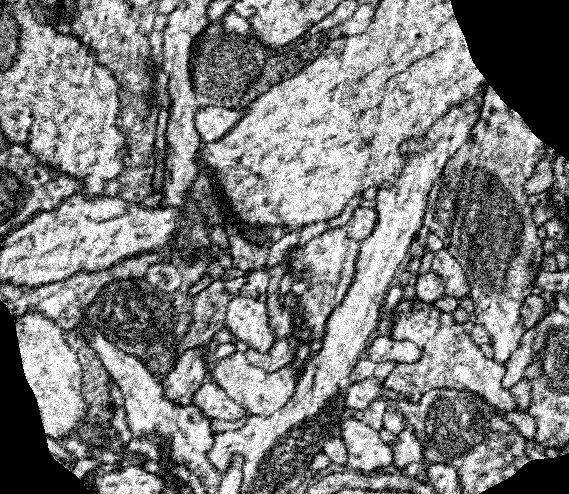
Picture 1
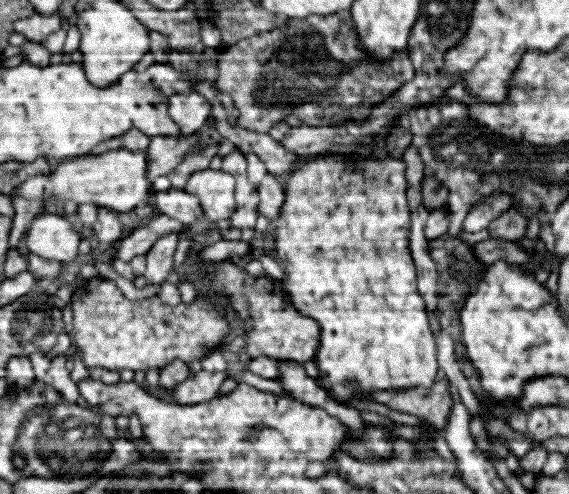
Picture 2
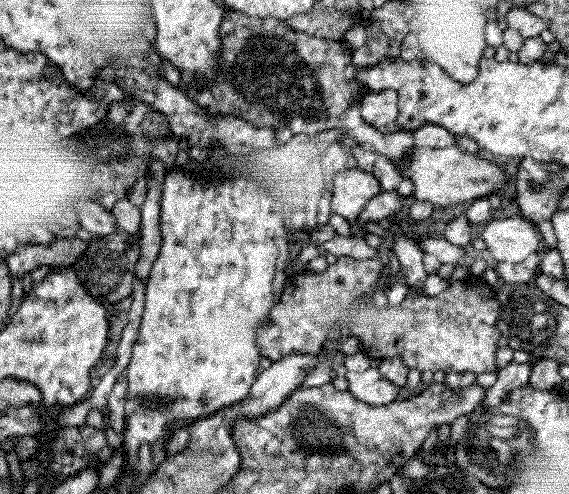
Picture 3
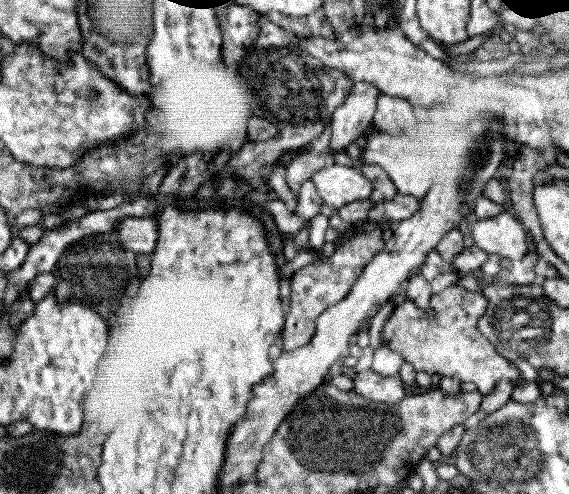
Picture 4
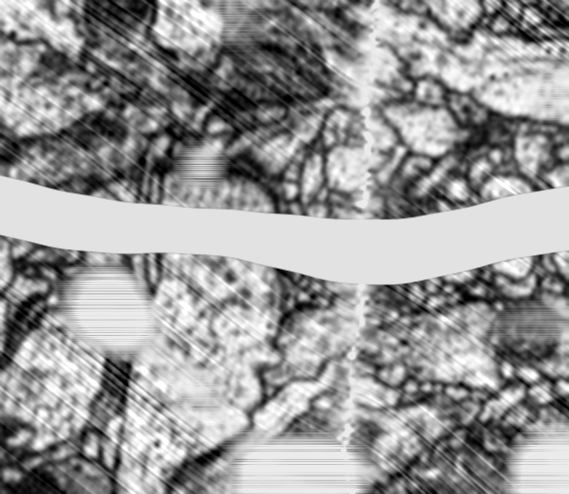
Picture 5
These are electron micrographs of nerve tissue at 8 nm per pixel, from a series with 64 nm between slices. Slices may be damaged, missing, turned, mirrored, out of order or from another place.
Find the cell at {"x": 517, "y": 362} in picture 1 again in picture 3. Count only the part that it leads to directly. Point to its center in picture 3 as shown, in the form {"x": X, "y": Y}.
{"x": 514, "y": 376}

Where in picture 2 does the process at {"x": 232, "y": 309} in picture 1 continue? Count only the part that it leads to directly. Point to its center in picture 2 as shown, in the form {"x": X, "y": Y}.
{"x": 215, "y": 189}

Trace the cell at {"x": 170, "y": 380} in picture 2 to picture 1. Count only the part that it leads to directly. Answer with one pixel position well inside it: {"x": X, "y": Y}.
{"x": 430, "y": 287}

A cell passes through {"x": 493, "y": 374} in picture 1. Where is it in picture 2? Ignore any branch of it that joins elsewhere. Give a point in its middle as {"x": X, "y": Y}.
{"x": 110, "y": 333}

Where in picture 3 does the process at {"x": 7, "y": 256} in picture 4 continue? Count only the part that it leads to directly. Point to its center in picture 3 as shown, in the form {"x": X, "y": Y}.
{"x": 62, "y": 253}

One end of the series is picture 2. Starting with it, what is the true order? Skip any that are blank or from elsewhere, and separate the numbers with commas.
2, 3, 5, 4, 1

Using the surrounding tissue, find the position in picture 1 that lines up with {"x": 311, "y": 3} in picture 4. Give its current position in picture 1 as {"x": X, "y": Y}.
{"x": 74, "y": 375}

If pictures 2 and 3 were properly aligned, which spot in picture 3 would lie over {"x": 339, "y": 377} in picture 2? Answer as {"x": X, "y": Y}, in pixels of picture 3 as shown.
{"x": 229, "y": 377}

